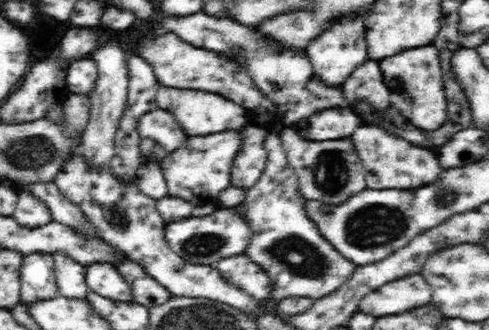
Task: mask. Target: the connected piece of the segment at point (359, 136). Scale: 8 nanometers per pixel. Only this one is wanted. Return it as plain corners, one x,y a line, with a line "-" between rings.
364,123
350,139
361,159
366,174
366,187
373,190
411,190
434,183
444,169
432,150
413,145
403,138
392,136
376,124

